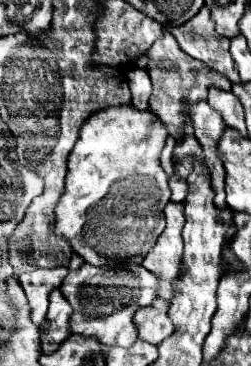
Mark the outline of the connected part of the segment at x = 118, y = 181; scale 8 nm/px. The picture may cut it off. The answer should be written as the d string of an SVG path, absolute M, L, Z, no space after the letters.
M111 106L91 114L79 130L79 140L67 160L63 194L55 206L55 234L65 238L75 254L93 266L137 266L153 248L165 228L163 208L171 190L167 174L159 166L167 130L151 112L137 112L133 106Z

